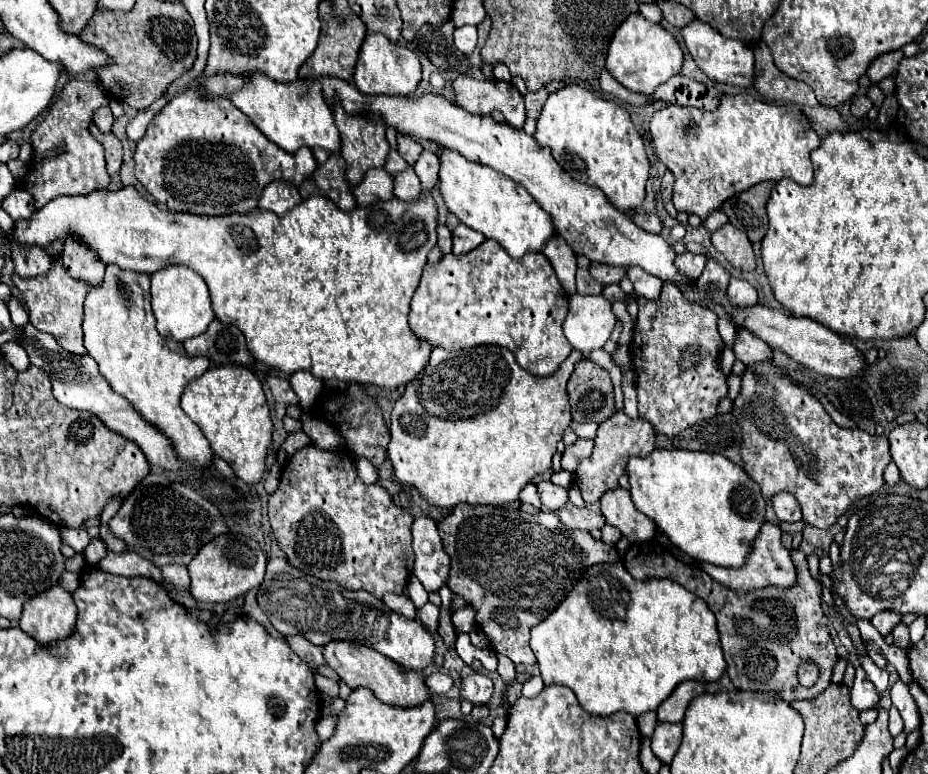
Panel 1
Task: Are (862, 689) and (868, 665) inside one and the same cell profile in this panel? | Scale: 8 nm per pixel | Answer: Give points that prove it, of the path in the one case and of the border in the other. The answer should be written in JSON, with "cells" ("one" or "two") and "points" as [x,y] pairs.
{"cells":"two","points":[[860,668],[862,668],[866,672],[867,678],[874,684],[874,687],[878,692],[879,698]]}

